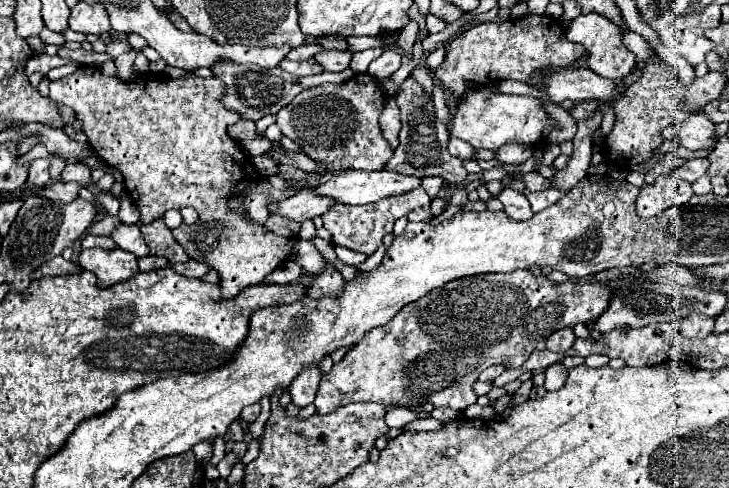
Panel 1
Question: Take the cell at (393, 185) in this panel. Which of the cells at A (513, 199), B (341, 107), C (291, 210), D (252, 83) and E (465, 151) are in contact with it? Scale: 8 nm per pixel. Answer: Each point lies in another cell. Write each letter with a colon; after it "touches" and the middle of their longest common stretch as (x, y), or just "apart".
A: apart
B: touches (363, 169)
C: touches (322, 196)
D: apart
E: apart

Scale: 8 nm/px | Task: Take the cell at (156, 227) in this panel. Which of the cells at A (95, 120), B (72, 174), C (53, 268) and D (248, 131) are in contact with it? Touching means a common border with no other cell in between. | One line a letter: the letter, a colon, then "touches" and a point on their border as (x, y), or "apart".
A: touches (179, 245)
B: apart
C: apart
D: apart

